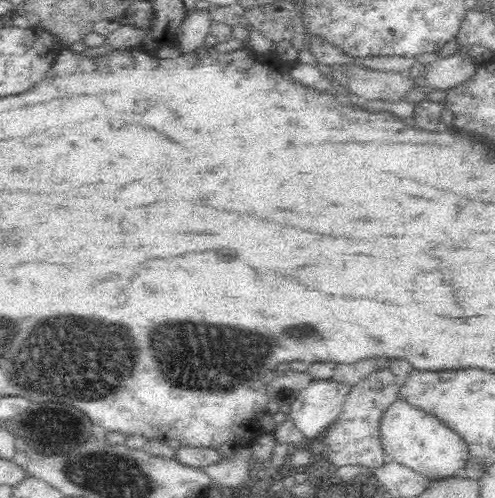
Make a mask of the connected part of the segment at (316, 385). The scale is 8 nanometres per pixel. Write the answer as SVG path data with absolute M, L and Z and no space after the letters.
M313 379L291 402L288 419L292 420L298 432L304 434L307 444L325 434L329 426L341 414L340 402L343 394L338 391L338 381Z

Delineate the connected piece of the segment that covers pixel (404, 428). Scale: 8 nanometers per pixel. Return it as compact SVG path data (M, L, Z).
M398 398L384 412L380 438L388 460L411 468L430 482L459 476L469 462L474 461L470 445L452 427Z

